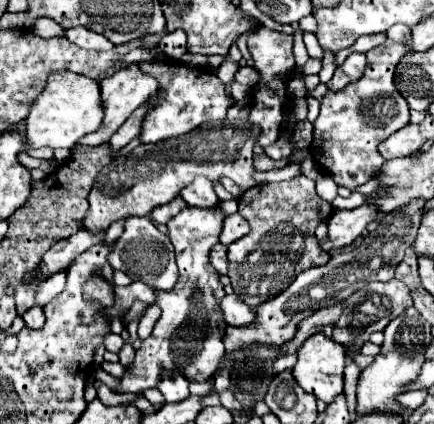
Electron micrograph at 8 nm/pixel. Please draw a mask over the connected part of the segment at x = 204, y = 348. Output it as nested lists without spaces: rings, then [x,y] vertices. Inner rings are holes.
[[[186,208],[184,212],[180,212],[178,216],[174,216],[166,226],[168,226],[168,238],[174,246],[174,254],[176,254],[176,264],[180,270],[178,282],[172,290],[156,290],[152,288],[154,296],[156,296],[156,306],[160,306],[162,314],[152,330],[152,334],[142,342],[142,346],[136,350],[136,358],[134,362],[126,368],[126,374],[122,376],[120,386],[116,388],[116,392],[140,392],[146,388],[156,388],[162,382],[162,374],[164,370],[174,372],[178,370],[186,380],[190,382],[208,382],[212,378],[212,374],[216,372],[218,364],[222,362],[222,358],[226,356],[224,350],[224,330],[226,330],[226,322],[224,318],[220,318],[220,298],[224,298],[224,286],[220,284],[220,274],[214,270],[214,266],[210,264],[210,250],[214,248],[214,244],[218,244],[218,236],[222,230],[222,220],[224,216],[218,214],[214,208],[212,210],[200,210],[200,208]]]

